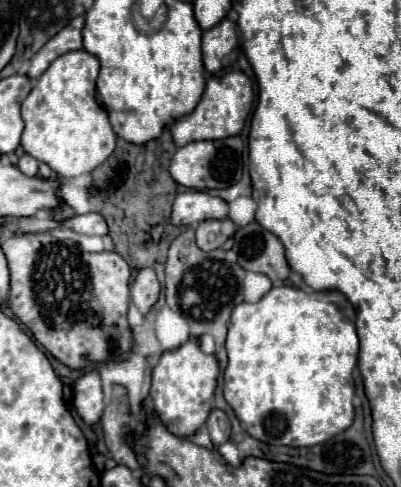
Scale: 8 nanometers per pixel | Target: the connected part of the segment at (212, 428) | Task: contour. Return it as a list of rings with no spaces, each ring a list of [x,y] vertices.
[[[213,409],[207,417],[207,423],[205,427],[209,429],[209,435],[211,435],[211,441],[215,447],[223,445],[227,439],[229,439],[229,433],[231,433],[231,423],[229,423],[229,417],[225,415],[225,411],[221,409]]]

